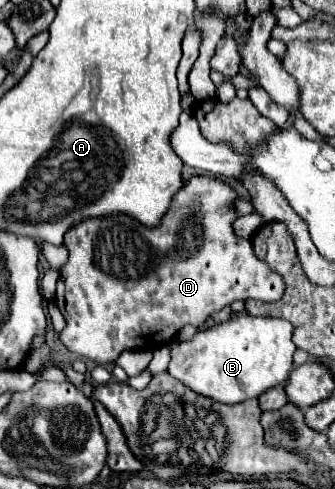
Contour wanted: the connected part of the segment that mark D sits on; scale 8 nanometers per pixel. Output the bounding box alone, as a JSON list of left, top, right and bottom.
[56,176,284,364]

